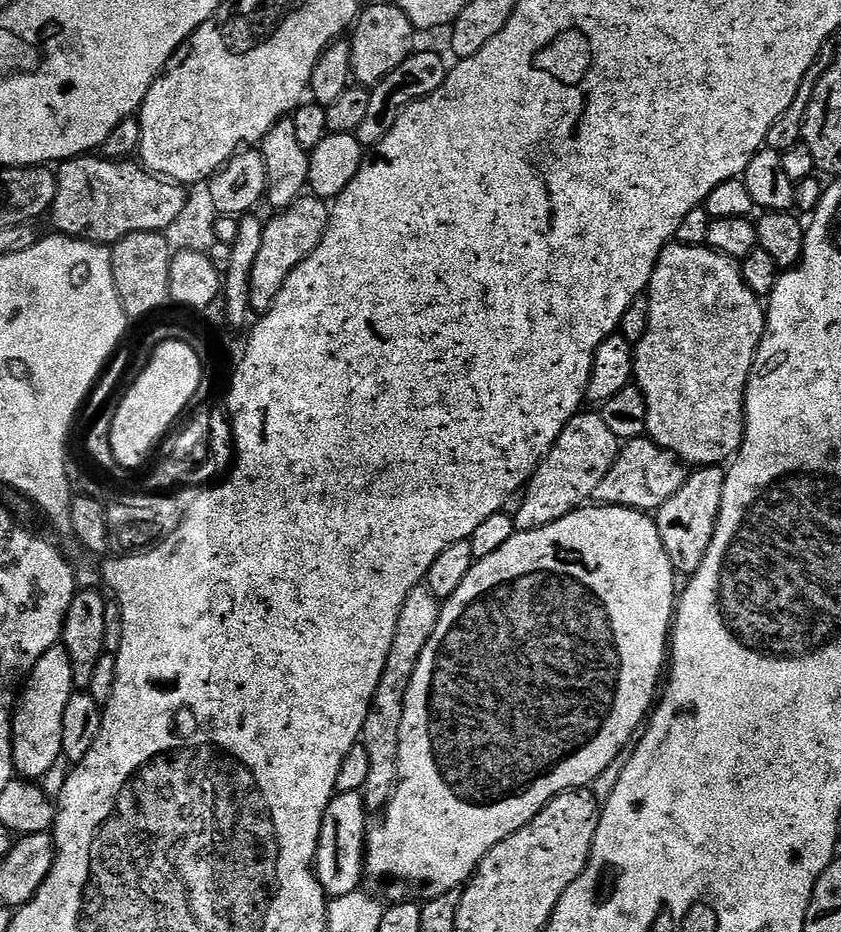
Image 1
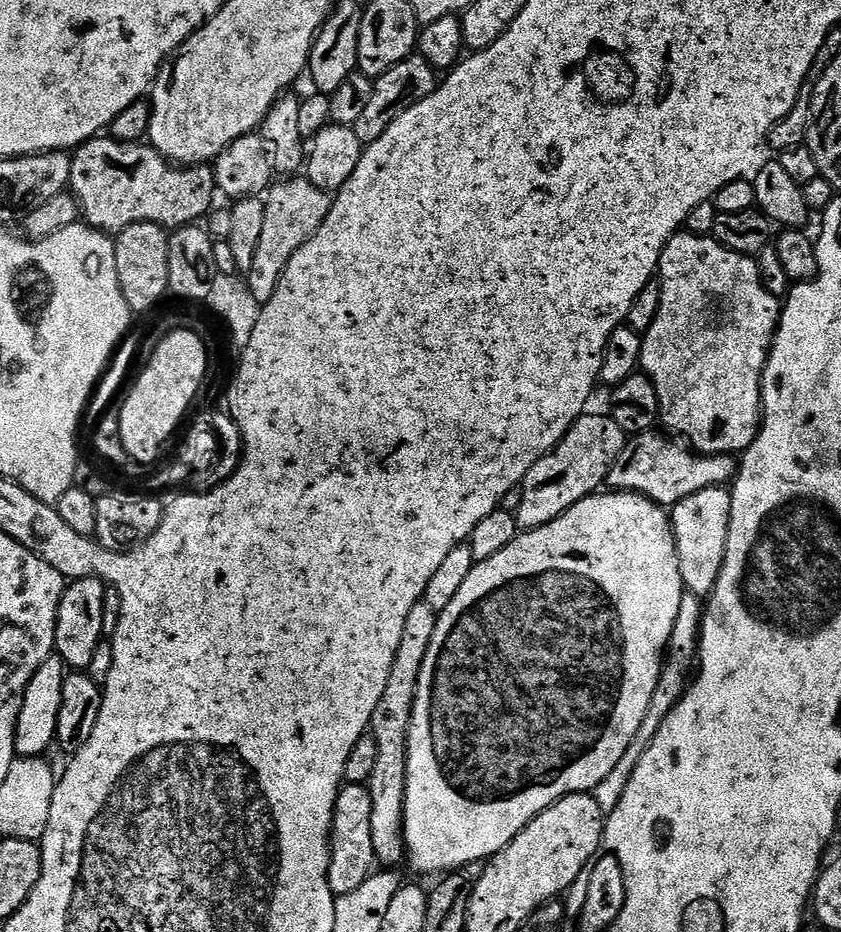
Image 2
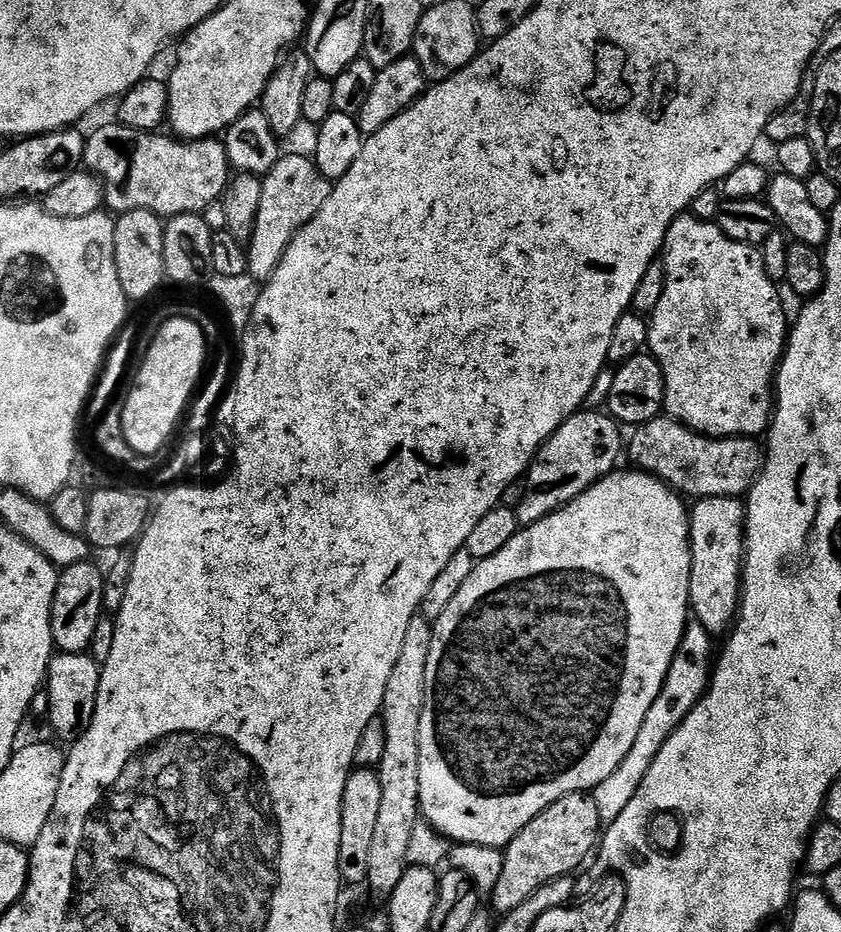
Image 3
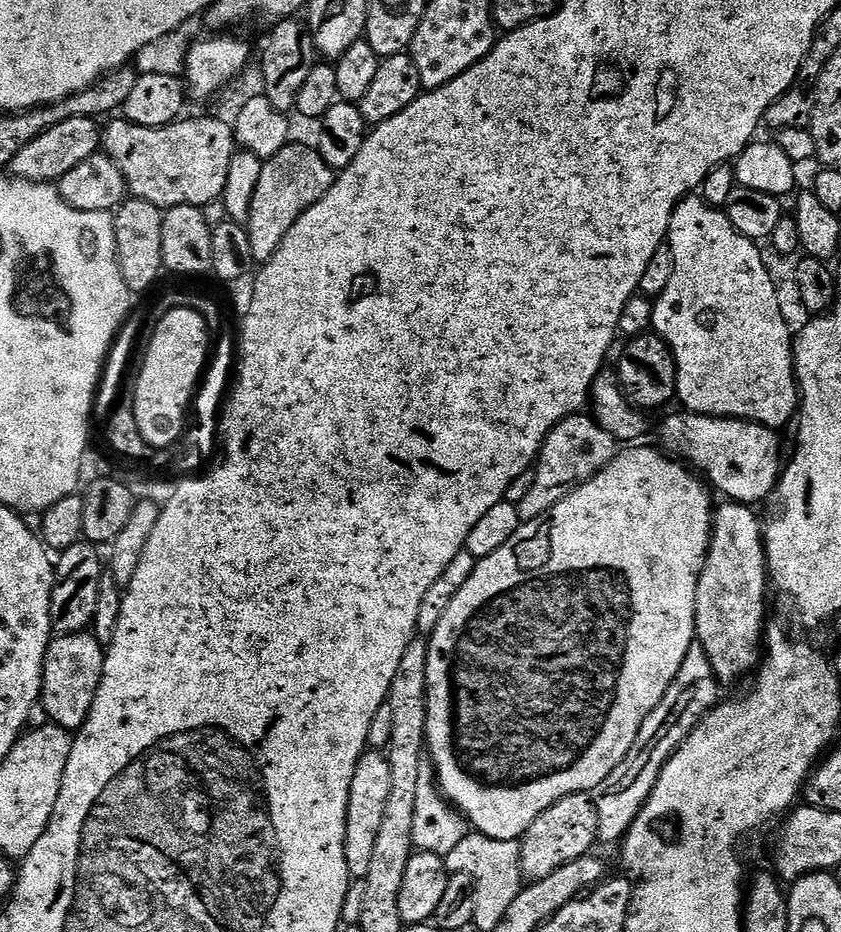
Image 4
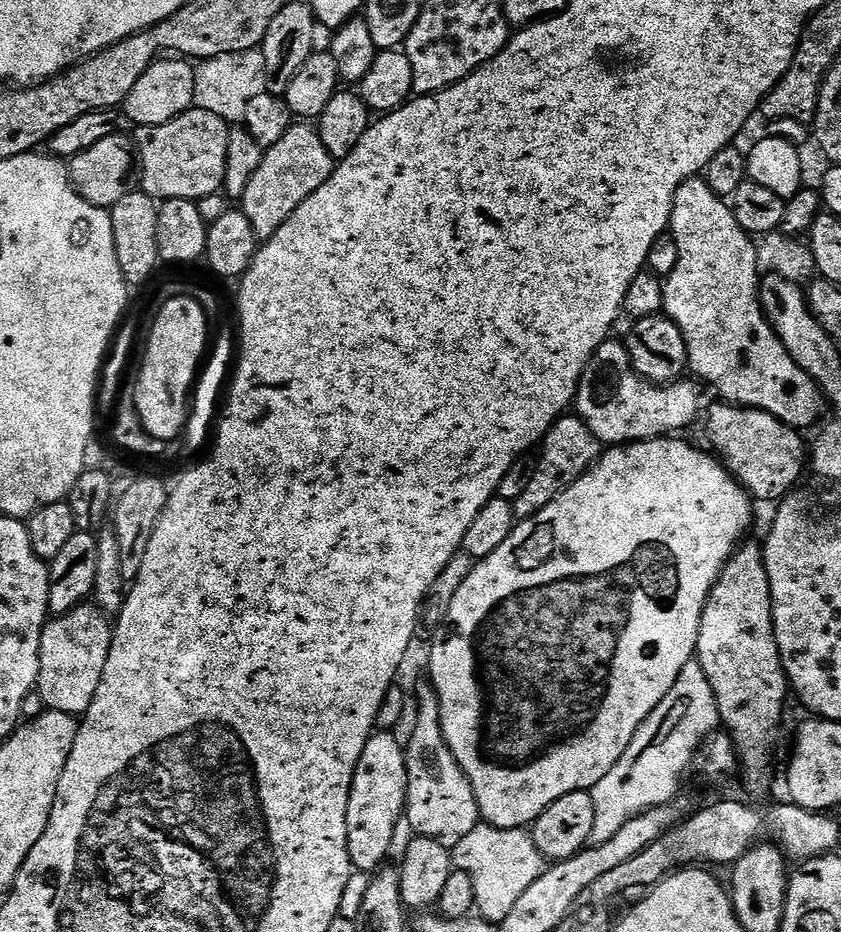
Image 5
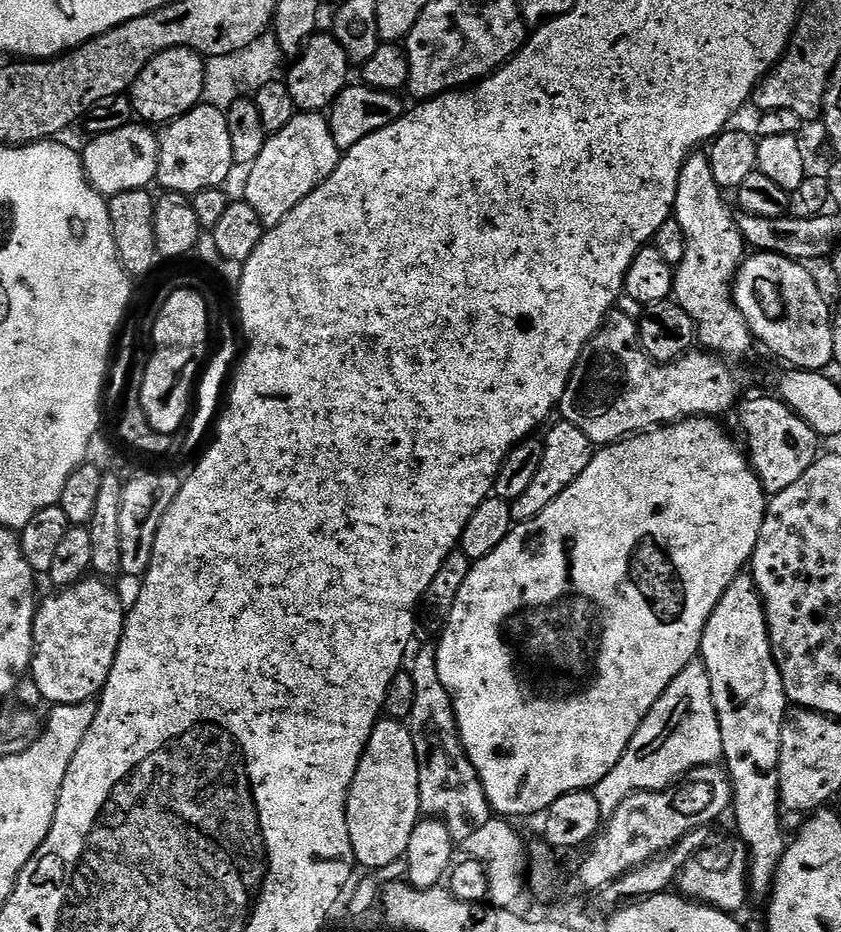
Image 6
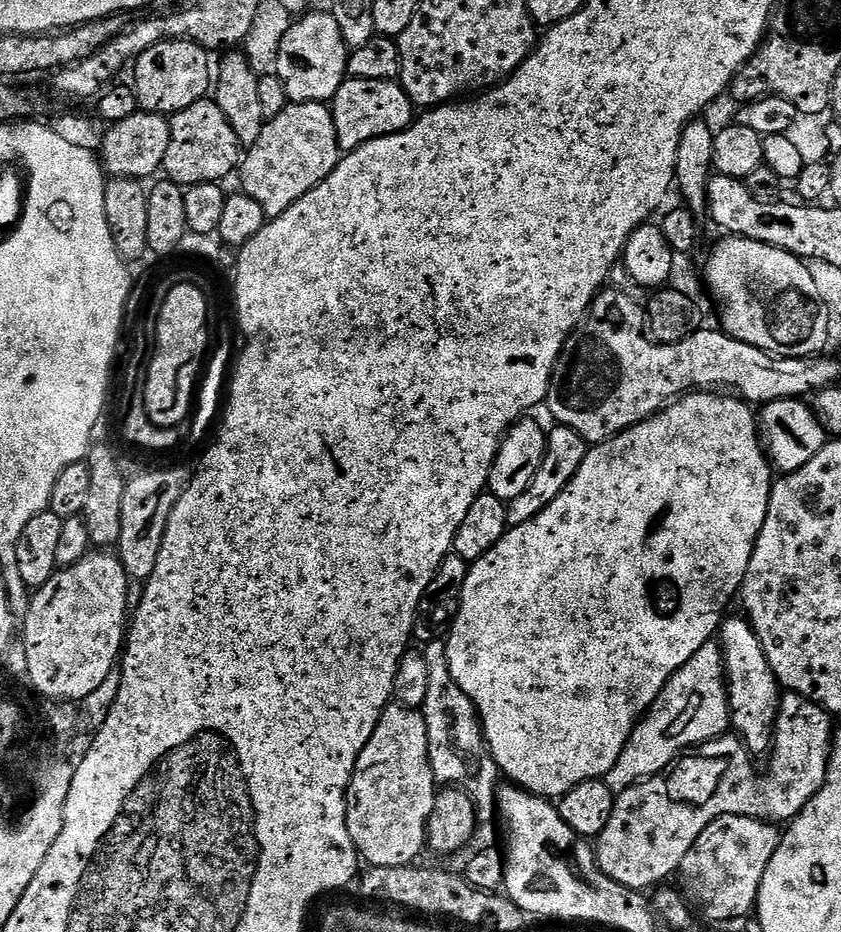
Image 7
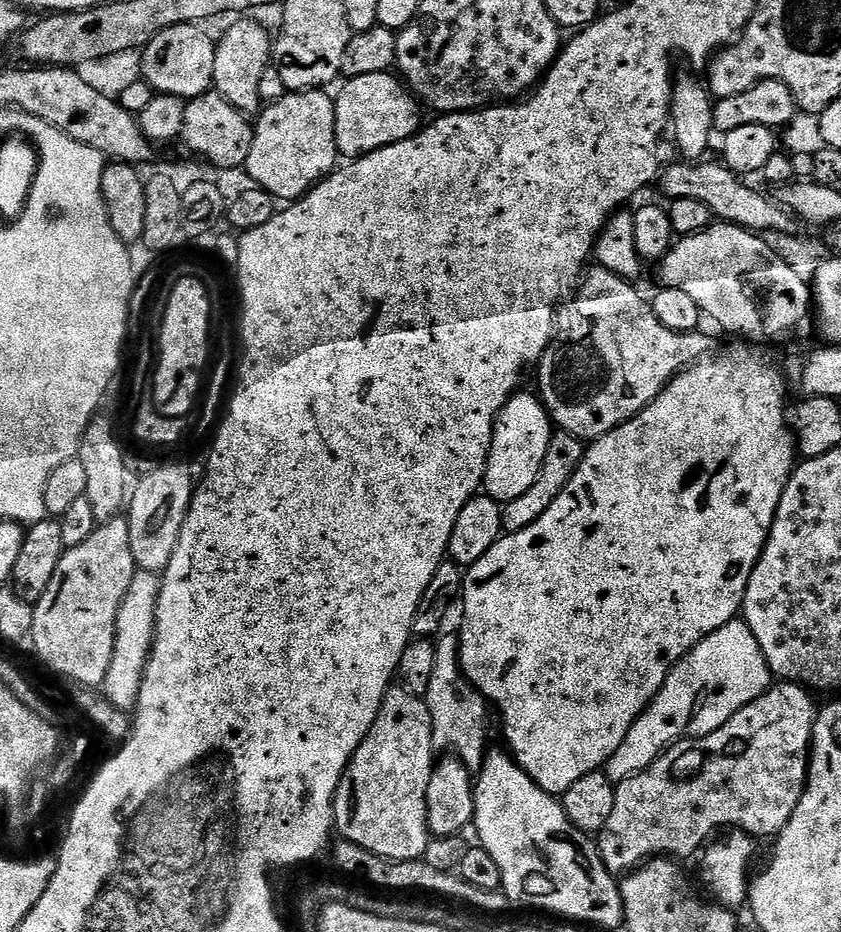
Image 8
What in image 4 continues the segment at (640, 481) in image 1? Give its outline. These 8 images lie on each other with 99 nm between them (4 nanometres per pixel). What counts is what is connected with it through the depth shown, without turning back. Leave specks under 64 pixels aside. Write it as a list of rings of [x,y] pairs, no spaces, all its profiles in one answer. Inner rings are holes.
[[[679,411],[661,422],[659,447],[706,478],[707,483],[729,501],[749,506],[763,505],[775,492],[786,463],[786,452],[780,449],[781,433],[749,420]]]

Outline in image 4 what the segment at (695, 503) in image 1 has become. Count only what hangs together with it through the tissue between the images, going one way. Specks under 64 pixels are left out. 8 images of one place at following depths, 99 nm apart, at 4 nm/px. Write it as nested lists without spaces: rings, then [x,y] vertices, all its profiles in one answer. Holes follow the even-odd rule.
[[[724,502],[724,505],[715,509],[712,518],[712,541],[708,543],[708,557],[702,566],[702,574],[698,578],[698,590],[696,591],[696,640],[706,650],[706,658],[714,670],[717,681],[740,680],[743,676],[751,677],[757,671],[762,659],[762,645],[766,640],[766,623],[764,615],[768,612],[768,596],[770,597],[770,581],[768,579],[768,559],[764,553],[764,530],[761,517],[756,517],[757,509],[747,504]]]

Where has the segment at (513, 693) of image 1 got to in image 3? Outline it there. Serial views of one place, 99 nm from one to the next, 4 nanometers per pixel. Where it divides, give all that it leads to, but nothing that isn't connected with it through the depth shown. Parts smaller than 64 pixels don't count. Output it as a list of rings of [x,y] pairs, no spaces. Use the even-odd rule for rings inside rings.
[[[614,470],[608,476],[604,476],[597,484],[590,486],[582,494],[578,494],[578,498],[574,498],[568,504],[563,504],[557,512],[550,513],[538,522],[521,527],[520,531],[514,534],[514,538],[510,538],[510,542],[506,542],[506,546],[502,546],[502,550],[498,550],[498,554],[477,563],[470,578],[466,578],[462,590],[458,590],[458,595],[452,599],[450,606],[446,606],[446,611],[434,621],[430,658],[426,661],[426,698],[422,706],[422,726],[418,726],[418,790],[420,791],[420,811],[423,819],[449,842],[477,844],[482,847],[503,850],[527,824],[534,822],[534,818],[538,818],[538,814],[542,814],[542,810],[546,810],[554,802],[558,802],[575,792],[591,793],[593,788],[606,782],[606,778],[610,778],[610,774],[614,774],[614,770],[618,770],[618,766],[626,758],[626,754],[630,754],[630,746],[634,746],[634,738],[638,738],[638,730],[642,730],[642,722],[646,722],[646,714],[650,714],[650,706],[654,706],[654,698],[658,698],[658,694],[666,682],[670,662],[682,642],[684,629],[690,623],[690,605],[688,602],[690,566],[692,565],[692,547],[688,541],[690,512],[680,493],[669,488],[667,484],[663,484],[658,477],[639,470],[620,471]]]

